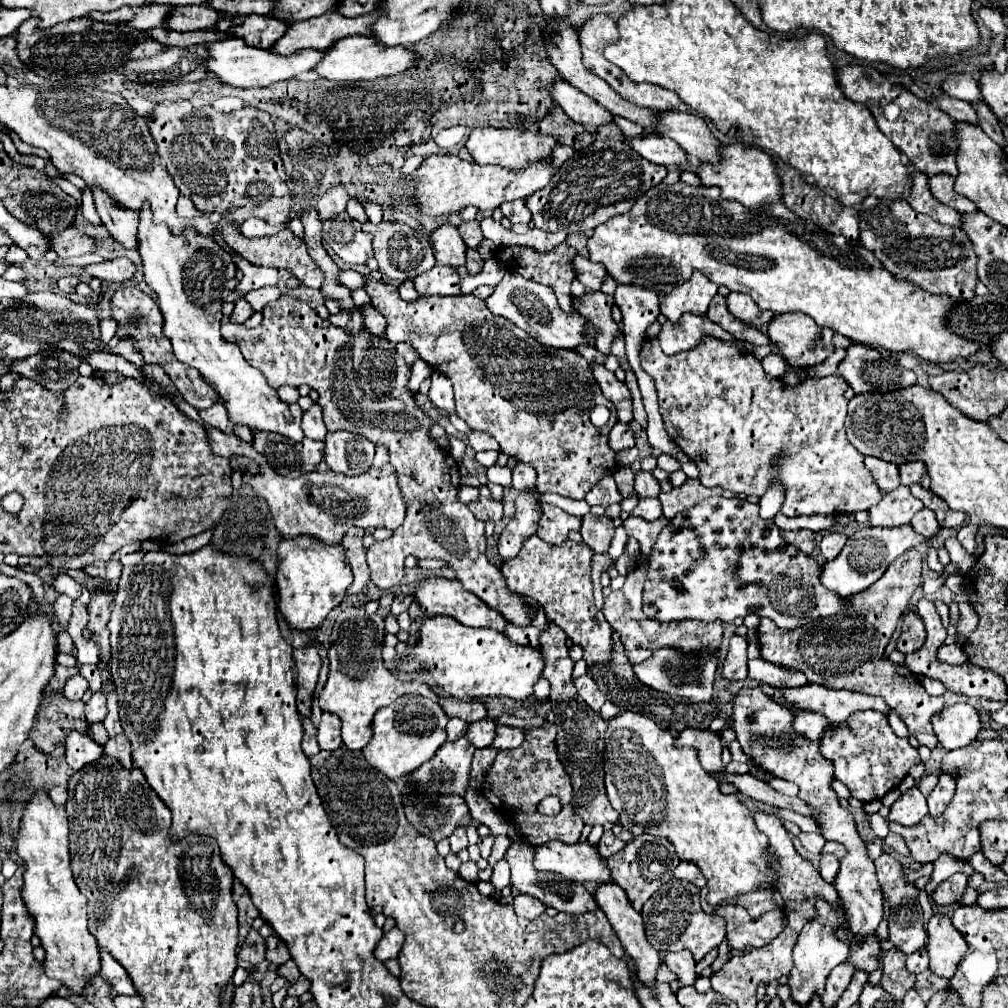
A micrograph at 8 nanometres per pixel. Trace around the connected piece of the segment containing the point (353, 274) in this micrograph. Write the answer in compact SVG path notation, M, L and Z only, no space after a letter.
M342 270L340 274L338 274L338 282L342 284L342 286L346 286L346 288L362 288L364 284L362 284L362 278L360 278L360 274L356 272L356 270Z

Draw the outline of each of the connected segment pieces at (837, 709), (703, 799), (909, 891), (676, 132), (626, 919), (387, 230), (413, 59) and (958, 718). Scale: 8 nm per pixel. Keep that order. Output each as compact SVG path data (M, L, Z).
M806 684L798 688L780 688L784 702L796 710L812 710L824 714L830 722L844 722L858 710L880 710L888 714L888 706L880 696L868 696L850 690L822 688L820 684Z
M624 710L622 714L608 720L606 744L604 744L604 784L606 798L612 808L620 814L620 824L636 834L654 834L666 836L680 860L692 860L698 864L702 874L708 880L708 902L720 904L726 898L754 892L762 882L774 882L776 874L768 868L768 838L756 828L752 812L738 800L736 794L722 794L718 780L712 778L700 764L694 748L678 748L674 736L668 730L656 726L654 720Z
M882 854L874 864L876 864L876 874L878 874L880 888L884 892L884 898L890 904L890 916L888 916L890 936L888 936L888 940L896 948L900 948L902 952L912 954L912 952L916 952L918 948L922 948L926 944L926 930L924 930L924 924L922 924L922 910L920 910L920 902L918 902L920 890L912 882L906 880L900 862L894 856Z
M662 112L656 132L672 138L688 156L696 156L700 162L722 162L722 144L700 116L686 112Z
M614 882L600 886L600 888L596 890L594 898L596 898L598 906L604 910L606 918L610 920L610 924L612 924L612 928L614 928L618 940L622 942L622 946L624 946L624 950L626 950L626 956L634 962L636 978L638 978L642 984L646 984L648 988L654 988L654 984L656 984L656 972L658 972L662 960L660 960L658 950L656 950L648 940L646 940L644 924L642 924L642 916L640 916L640 912L634 910L634 906L630 904L626 892L624 892L618 884L614 884Z
M366 220L364 228L374 236L372 248L374 248L374 258L378 260L380 272L384 276L392 278L392 280L398 280L398 282L410 280L416 274L422 274L422 272L430 270L436 264L436 258L432 254L432 246L430 246L428 238L422 236L422 234L418 234L408 224L390 222L390 220L382 220L380 224L372 224L370 220Z
M348 36L338 40L324 56L324 60L316 66L318 76L328 78L328 80L348 80L348 82L358 82L358 80L374 80L380 76L392 76L406 72L418 62L418 54L406 46L390 46L382 48L382 44L374 44L370 36Z
M958 702L954 706L942 708L932 718L934 734L946 750L964 748L976 740L982 724L974 706Z

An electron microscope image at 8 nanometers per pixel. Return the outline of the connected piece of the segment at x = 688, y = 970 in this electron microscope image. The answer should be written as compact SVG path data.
M682 950L682 952L664 952L662 954L664 964L680 978L682 986L692 986L696 980L696 972L694 972L694 958L690 952Z

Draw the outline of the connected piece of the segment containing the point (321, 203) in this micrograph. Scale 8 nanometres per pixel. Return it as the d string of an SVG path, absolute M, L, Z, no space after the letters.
M334 184L334 186L318 200L316 210L320 212L320 218L322 218L322 220L328 220L328 218L332 218L334 214L340 214L340 212L346 208L348 200L350 200L350 196L348 196L346 188L344 188L342 184Z

